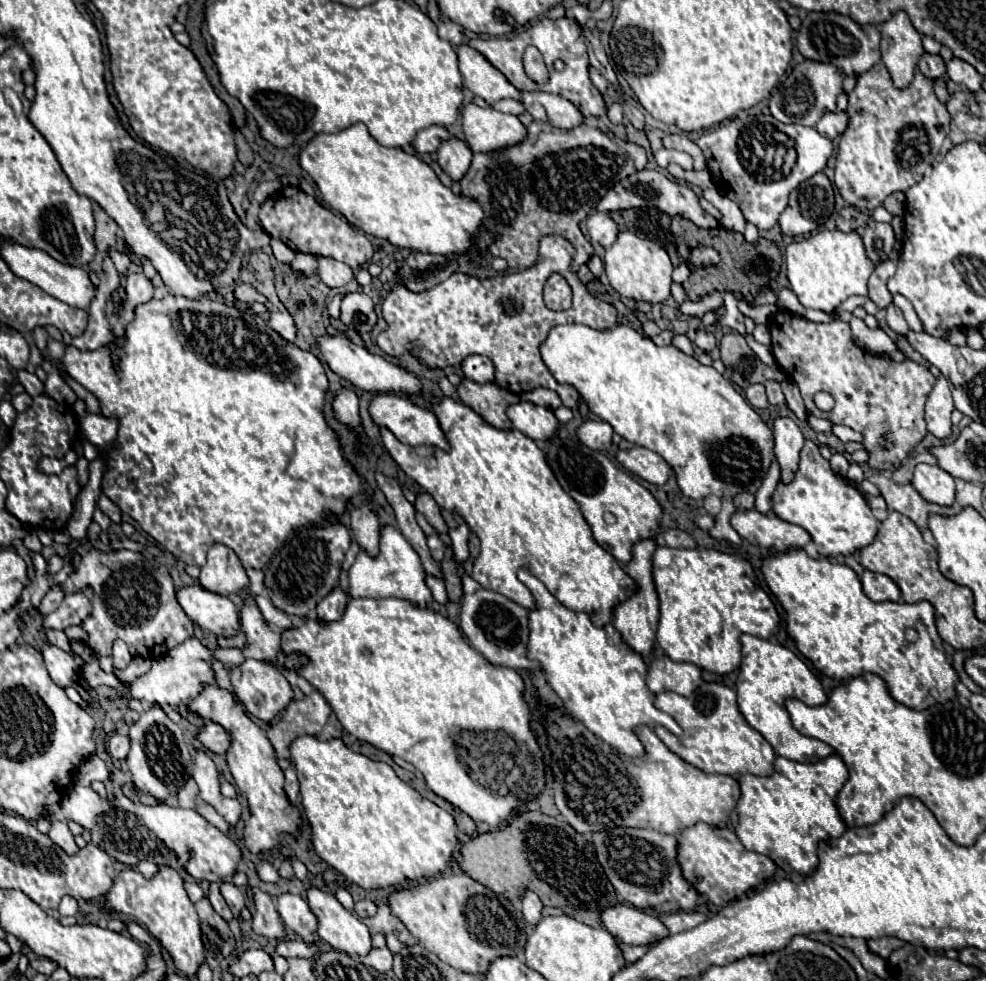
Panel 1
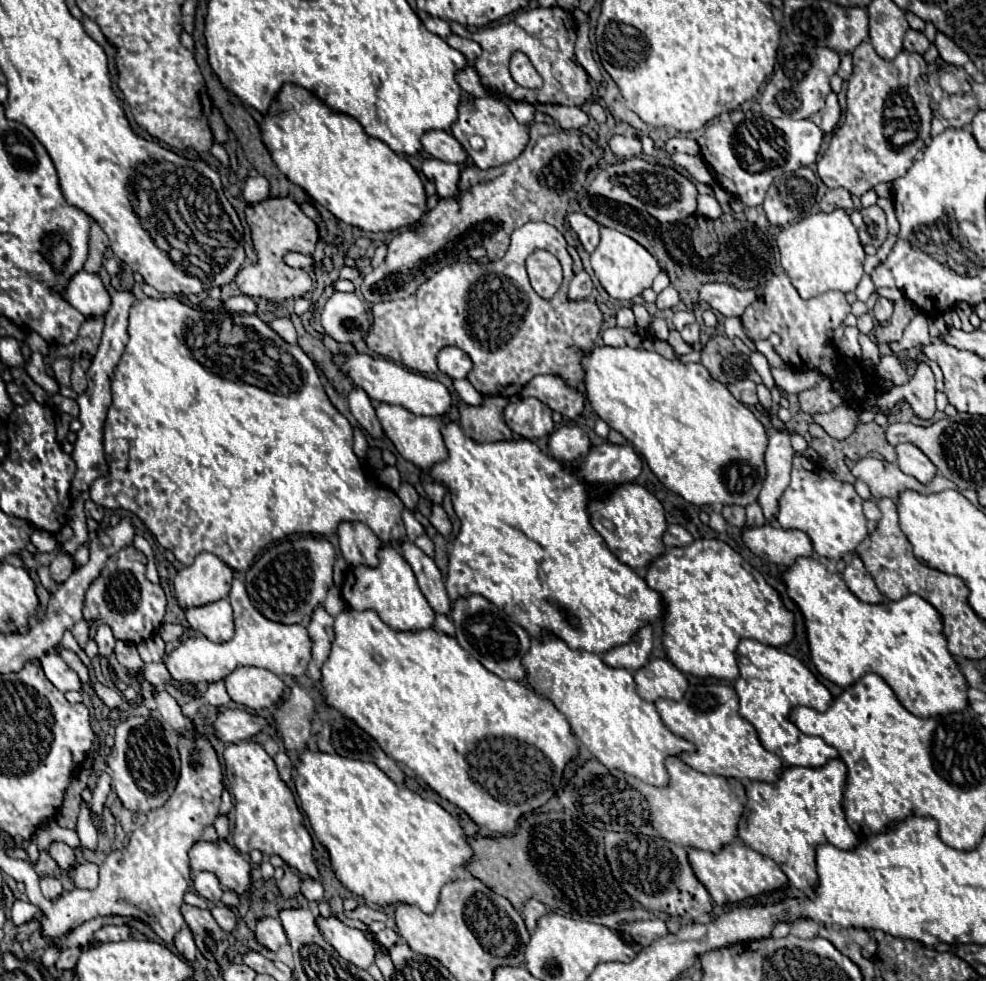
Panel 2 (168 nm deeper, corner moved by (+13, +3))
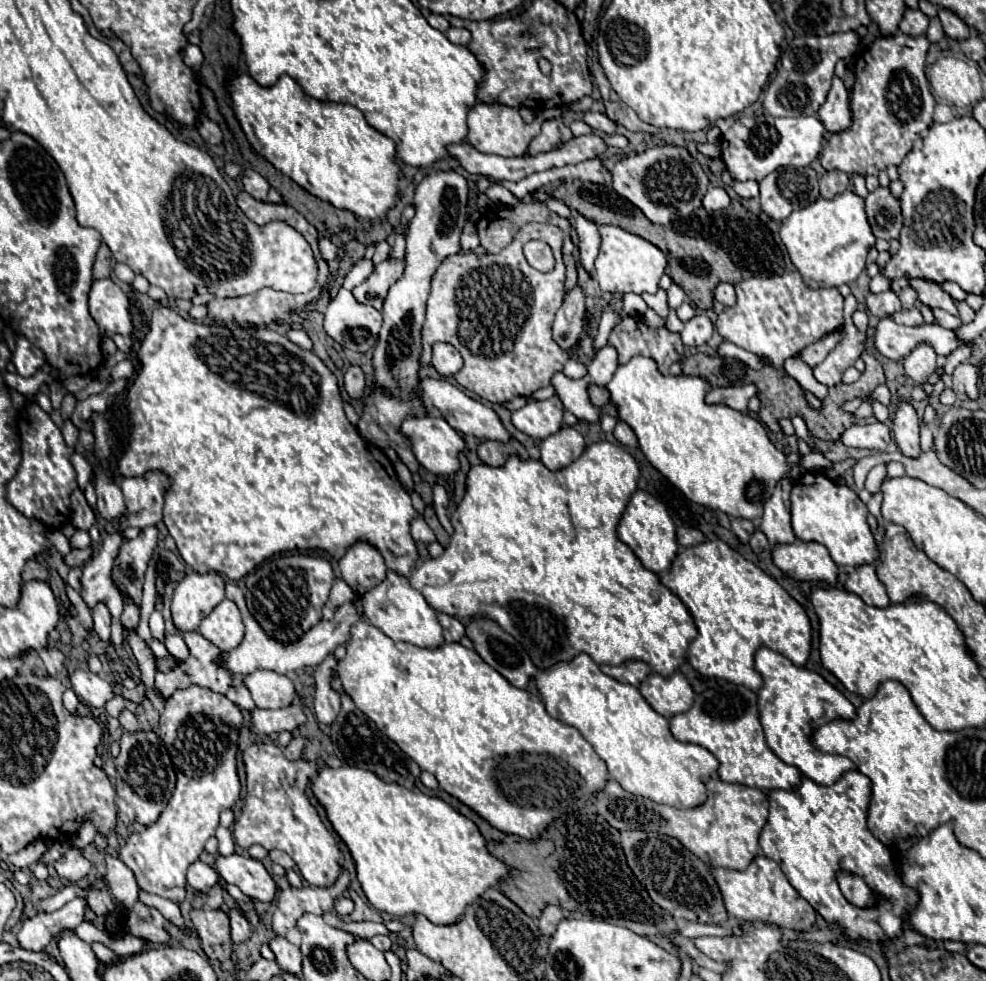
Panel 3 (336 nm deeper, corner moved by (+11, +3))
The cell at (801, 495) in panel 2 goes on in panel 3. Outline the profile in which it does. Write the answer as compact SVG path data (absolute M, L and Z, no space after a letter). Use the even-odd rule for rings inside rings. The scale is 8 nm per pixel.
M807 472L791 490L791 524L803 542L823 544L837 566L863 566L879 558L879 548L867 524L867 506L845 484L831 482L823 472Z

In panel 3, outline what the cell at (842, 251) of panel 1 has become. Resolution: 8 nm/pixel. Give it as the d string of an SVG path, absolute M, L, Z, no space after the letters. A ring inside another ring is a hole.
M845 190L831 200L817 198L813 204L793 212L781 224L781 240L811 288L851 284L867 266L867 252L875 246L875 236L867 222L865 200L853 190Z

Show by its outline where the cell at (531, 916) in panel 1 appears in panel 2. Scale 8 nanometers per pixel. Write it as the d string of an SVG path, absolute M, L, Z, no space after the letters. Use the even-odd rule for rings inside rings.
M531 898L531 900L527 900L527 904L523 906L523 920L525 920L525 926L527 926L527 930L531 932L531 930L535 930L535 922L537 922L537 918L541 918L543 914L547 914L547 908L545 908L545 904L541 904L539 900L535 900L535 898Z

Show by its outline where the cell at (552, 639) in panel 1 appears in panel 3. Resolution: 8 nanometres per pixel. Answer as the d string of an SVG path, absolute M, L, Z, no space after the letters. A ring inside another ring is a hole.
M587 654L577 656L573 662L563 662L561 666L553 666L553 670L541 670L537 672L535 680L549 716L559 720L561 724L569 724L577 728L581 736L593 746L593 750L607 762L609 778L619 782L623 790L673 808L697 808L705 804L707 800L705 782L717 776L719 760L703 746L683 744L677 738L673 738L673 734L669 732L669 720L657 714L645 702L645 698L639 694L635 686L621 684L615 678L605 676Z

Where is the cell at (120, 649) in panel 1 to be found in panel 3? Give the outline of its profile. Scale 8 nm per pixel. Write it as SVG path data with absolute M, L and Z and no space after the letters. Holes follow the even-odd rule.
M99 602L93 606L91 612L93 612L93 630L99 634L101 640L109 640L111 638L111 630L109 630L111 614L109 614L107 606L103 602Z

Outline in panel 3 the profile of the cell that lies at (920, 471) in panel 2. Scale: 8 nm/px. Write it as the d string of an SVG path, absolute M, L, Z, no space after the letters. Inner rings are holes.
M905 400L897 402L891 430L893 430L899 450L905 456L921 454L921 450L919 450L919 416L911 402L905 402Z

